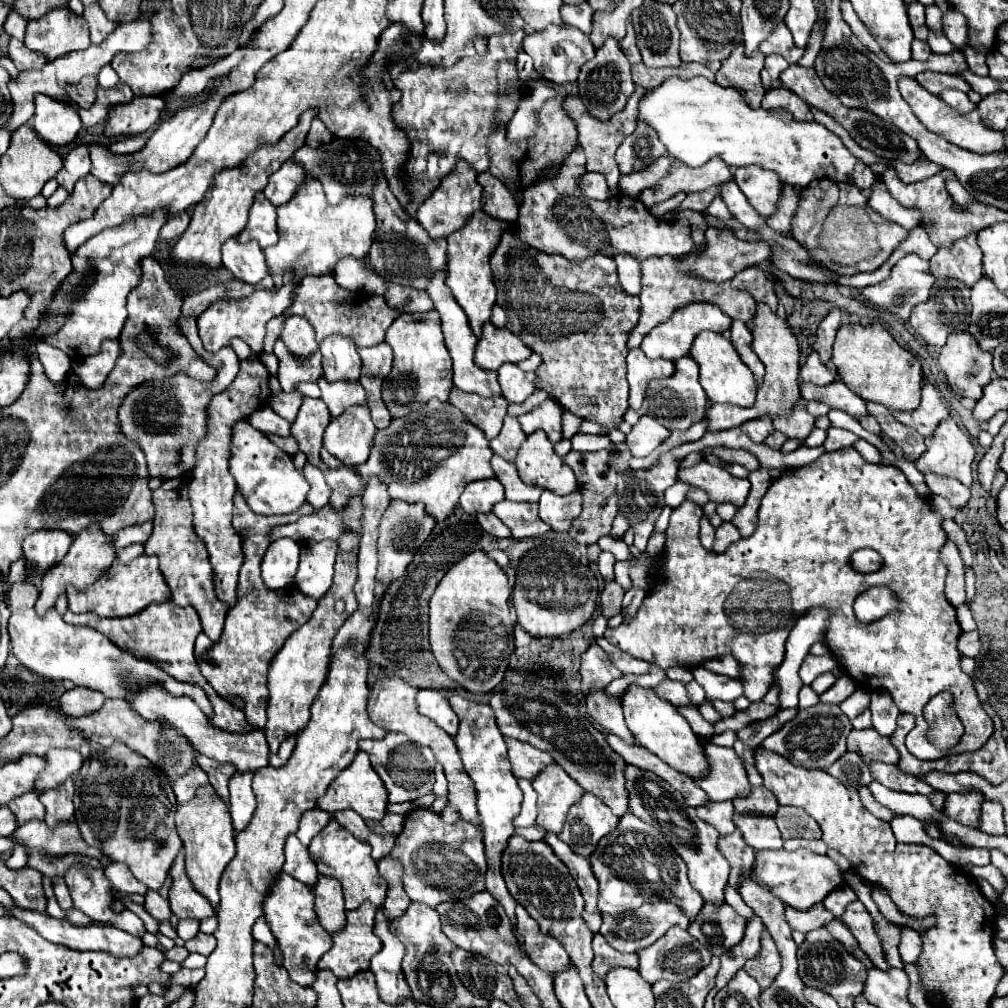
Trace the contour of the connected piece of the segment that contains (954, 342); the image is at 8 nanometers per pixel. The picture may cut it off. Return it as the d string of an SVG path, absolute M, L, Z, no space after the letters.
M969 332L949 334L947 344L941 348L937 360L949 388L957 396L979 400L983 388L991 382L993 356L991 352L981 350Z

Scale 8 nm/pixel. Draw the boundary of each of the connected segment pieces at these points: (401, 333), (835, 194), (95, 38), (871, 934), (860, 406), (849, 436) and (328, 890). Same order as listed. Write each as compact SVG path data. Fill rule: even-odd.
M432 310L419 314L401 314L391 324L389 336L385 336L385 342L389 342L395 354L393 370L383 386L383 398L393 418L419 410L431 398L441 400L449 398L449 390L453 388L453 366L441 332L440 316L437 313L436 310Z
M815 180L801 190L799 208L791 222L793 240L799 242L817 264L837 274L875 270L891 256L907 234L909 232L895 222L873 214L873 210L867 206L865 192L861 192L857 186L835 184L831 180Z
M97 2L87 6L83 16L89 22L89 32L91 32L91 42L93 44L101 44L119 26L119 22L113 22L105 16L105 12L101 10L101 6Z
M855 900L849 904L849 910L843 912L841 920L847 924L847 928L853 932L857 944L861 946L861 950L867 954L867 958L881 970L887 970L889 964L885 964L885 956L881 950L881 940L873 928L873 920L867 912L867 908Z
M835 380L829 386L813 386L809 382L801 381L801 396L803 400L825 402L829 404L829 408L843 410L855 418L869 414L865 408L865 402L857 394L853 394L841 380Z
M829 428L827 430L827 440L825 440L825 450L831 452L831 450L837 450L837 448L845 448L845 446L853 446L855 442L859 440L859 436L855 436L853 432L847 432L847 430L841 430L841 428Z
M321 876L321 882L317 882L313 892L315 892L315 912L319 918L319 924L329 934L341 932L343 926L347 924L341 882L337 882L335 878Z

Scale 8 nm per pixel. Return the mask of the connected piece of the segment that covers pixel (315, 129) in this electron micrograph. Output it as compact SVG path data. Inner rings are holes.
M315 118L313 124L311 124L311 130L309 130L309 134L307 134L307 144L309 144L309 146L317 146L317 142L323 142L323 140L325 140L325 144L327 144L327 142L335 140L335 136L327 130L327 126L325 126L319 118Z

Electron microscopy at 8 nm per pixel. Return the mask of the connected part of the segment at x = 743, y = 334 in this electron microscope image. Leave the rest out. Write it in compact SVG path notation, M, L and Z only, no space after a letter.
M733 320L733 326L731 326L731 344L735 346L735 350L739 352L741 360L749 366L749 370L755 374L755 380L757 384L763 382L763 374L765 374L765 368L763 368L763 362L757 358L757 354L753 352L751 348L751 342L753 342L753 334L751 330L747 328L745 322L741 320Z

